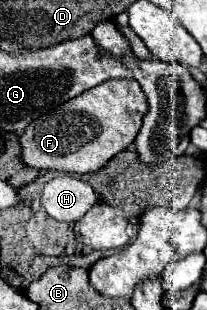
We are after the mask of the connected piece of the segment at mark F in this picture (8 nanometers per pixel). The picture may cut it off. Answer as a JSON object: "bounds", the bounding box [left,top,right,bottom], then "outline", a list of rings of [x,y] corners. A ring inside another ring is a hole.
{"bounds":[21,78,147,174],"outline":[[[133,78],[107,80],[89,92],[57,106],[53,112],[33,120],[21,136],[23,160],[37,170],[65,170],[87,174],[99,170],[117,152],[133,144],[147,114],[147,98]]]}

